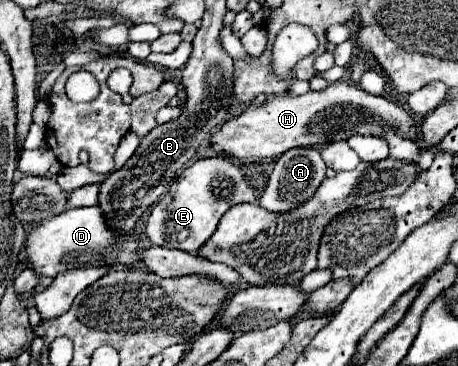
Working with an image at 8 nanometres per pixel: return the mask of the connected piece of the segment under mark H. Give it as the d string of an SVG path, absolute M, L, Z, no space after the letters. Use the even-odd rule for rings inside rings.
M333 82L323 92L307 92L303 96L271 96L265 104L251 104L243 114L225 122L213 136L211 148L217 154L225 154L237 160L245 158L279 158L291 148L321 146L337 140L347 140L353 134L383 136L385 130L395 128L399 134L419 140L421 122L411 118L399 104L383 96L373 96L351 82Z

